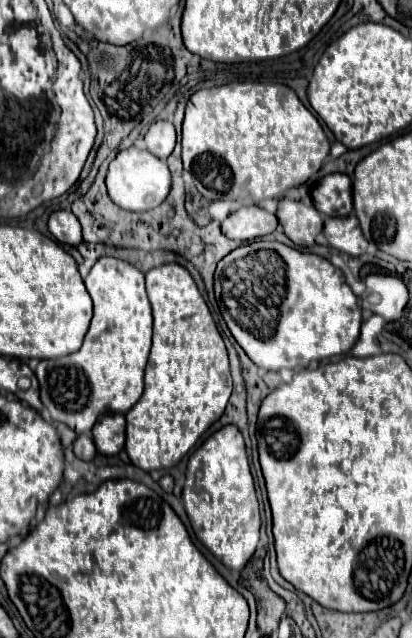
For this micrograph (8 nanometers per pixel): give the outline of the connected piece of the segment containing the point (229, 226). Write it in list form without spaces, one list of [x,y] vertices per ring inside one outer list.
[[[243,206],[221,222],[221,232],[237,242],[267,236],[275,228],[277,228],[277,216],[259,206]]]

